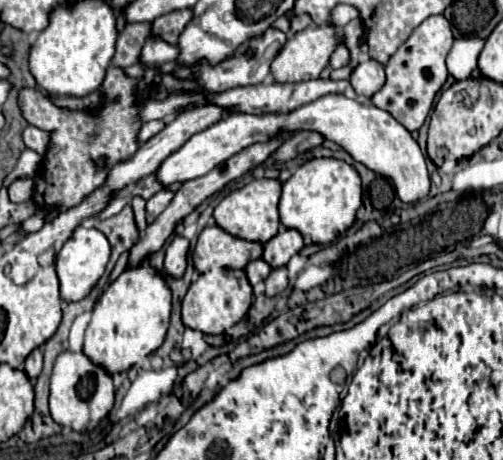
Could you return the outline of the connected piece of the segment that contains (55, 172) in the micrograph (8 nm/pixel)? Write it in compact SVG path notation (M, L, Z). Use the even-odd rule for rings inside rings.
M109 66L103 82L103 90L107 96L107 102L97 114L91 114L89 110L67 110L57 108L39 88L21 88L19 102L23 116L29 124L51 132L51 144L47 154L43 156L41 168L35 176L35 196L39 208L55 208L47 220L55 218L59 212L77 206L87 194L91 194L95 188L99 188L111 166L115 166L121 160L131 158L139 144L137 144L137 132L141 128L141 122L137 120L137 100L135 100L135 84L137 78L127 78L121 68ZM101 156L109 156L107 170L99 170L97 162Z

